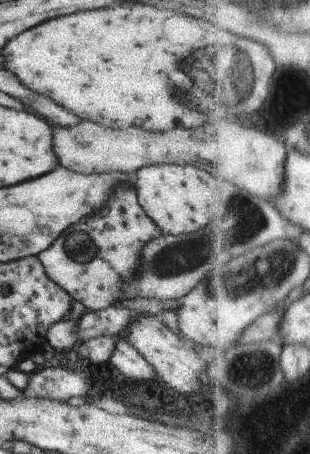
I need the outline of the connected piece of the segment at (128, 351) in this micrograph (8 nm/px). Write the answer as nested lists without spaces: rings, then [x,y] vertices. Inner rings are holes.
[[[115,337],[111,352],[114,361],[113,368],[123,374],[124,378],[133,380],[147,380],[153,378],[154,370],[145,362],[145,359],[130,345],[127,340]]]

